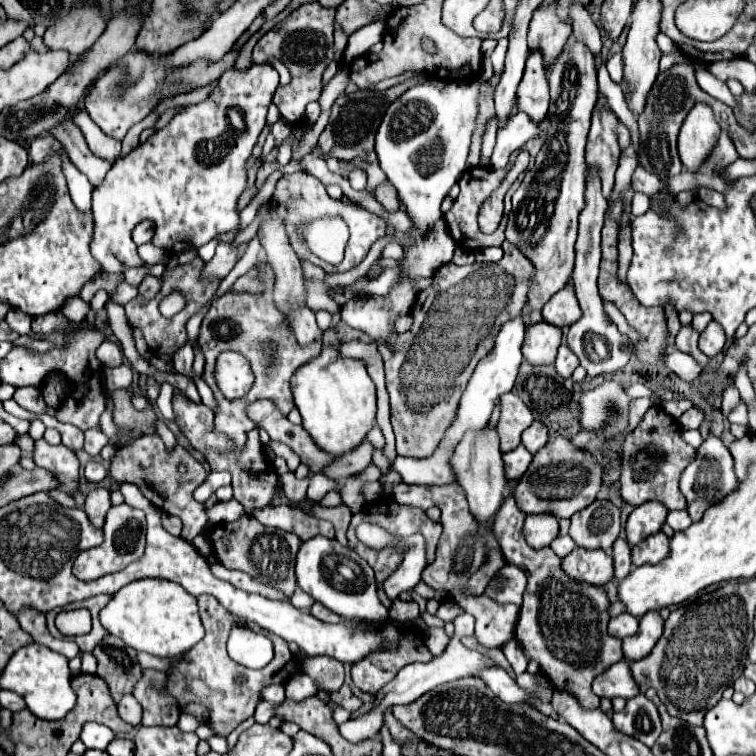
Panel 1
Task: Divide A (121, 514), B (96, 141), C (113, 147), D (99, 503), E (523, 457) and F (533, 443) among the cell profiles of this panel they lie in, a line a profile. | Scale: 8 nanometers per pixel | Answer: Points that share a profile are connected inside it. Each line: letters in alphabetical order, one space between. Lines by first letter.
A
B C
D
E
F

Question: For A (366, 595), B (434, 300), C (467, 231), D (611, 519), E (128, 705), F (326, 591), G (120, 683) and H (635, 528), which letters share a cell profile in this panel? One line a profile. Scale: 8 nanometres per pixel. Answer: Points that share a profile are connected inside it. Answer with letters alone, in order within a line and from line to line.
A F
B
C
D
E
G
H

